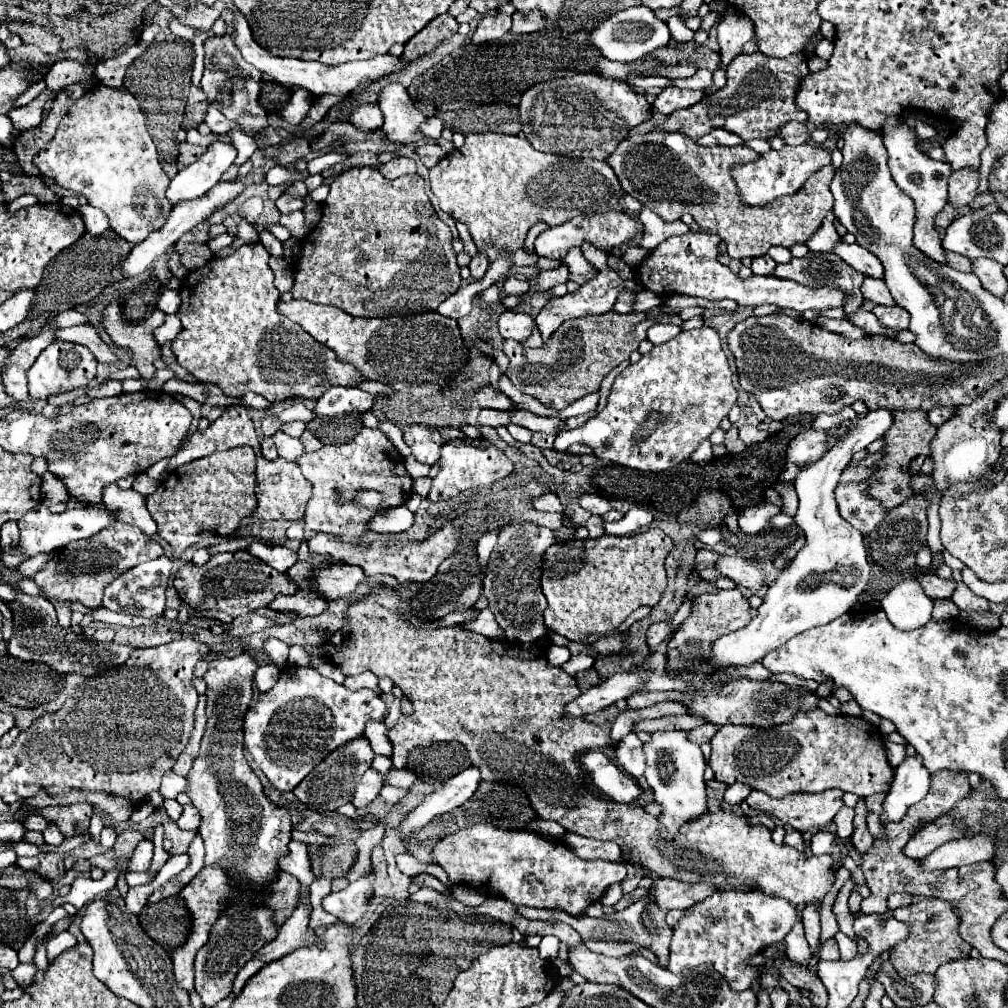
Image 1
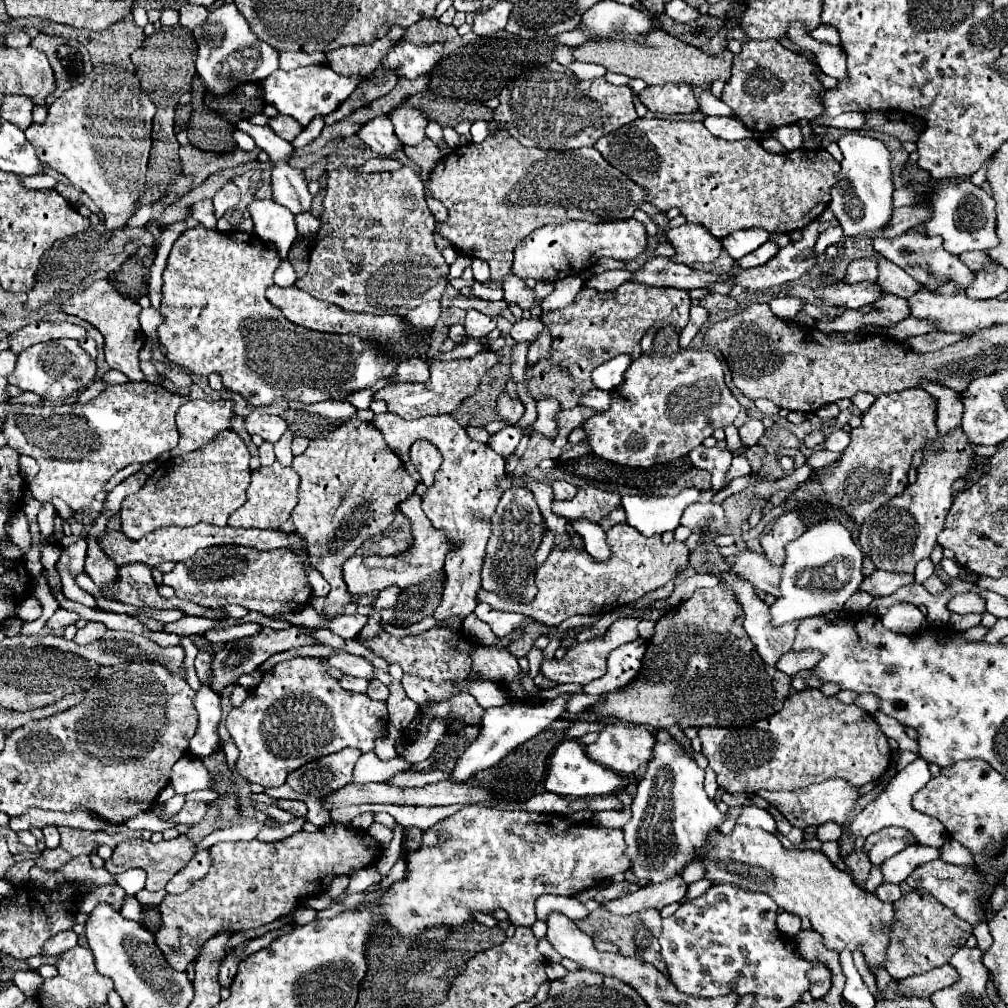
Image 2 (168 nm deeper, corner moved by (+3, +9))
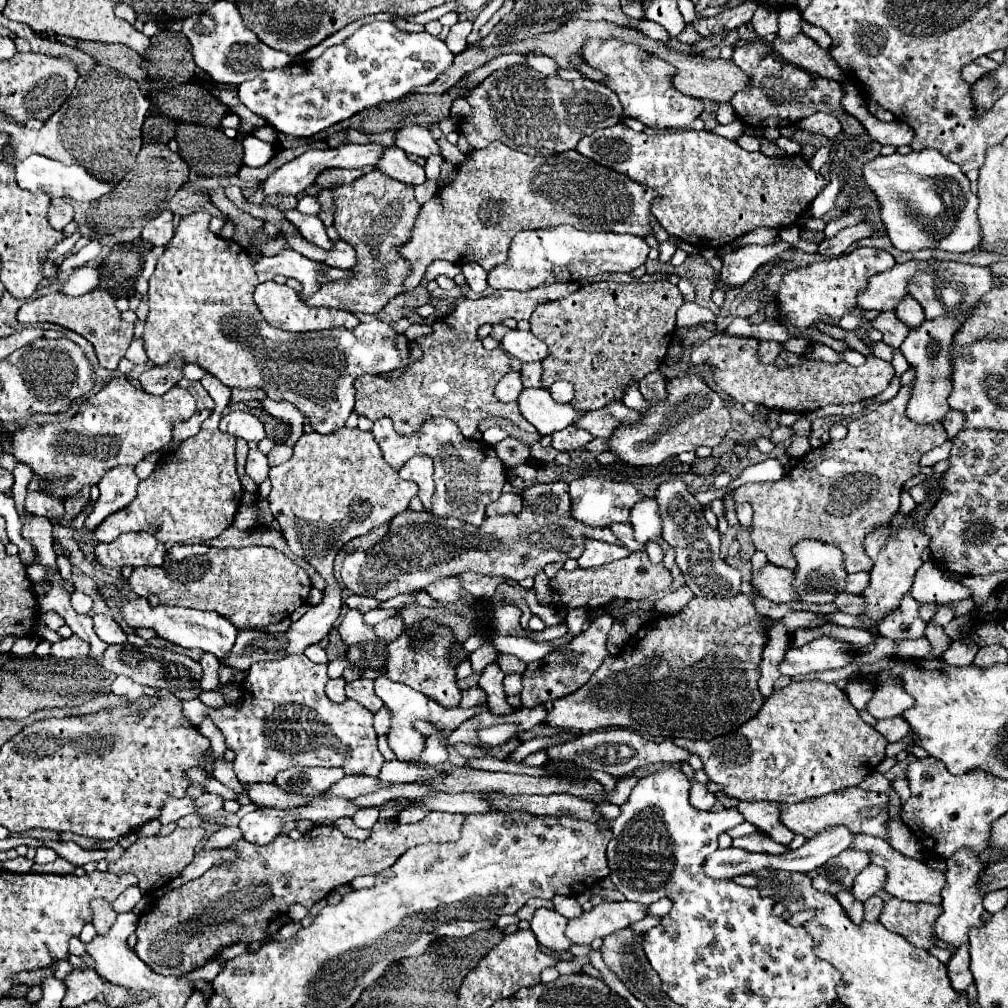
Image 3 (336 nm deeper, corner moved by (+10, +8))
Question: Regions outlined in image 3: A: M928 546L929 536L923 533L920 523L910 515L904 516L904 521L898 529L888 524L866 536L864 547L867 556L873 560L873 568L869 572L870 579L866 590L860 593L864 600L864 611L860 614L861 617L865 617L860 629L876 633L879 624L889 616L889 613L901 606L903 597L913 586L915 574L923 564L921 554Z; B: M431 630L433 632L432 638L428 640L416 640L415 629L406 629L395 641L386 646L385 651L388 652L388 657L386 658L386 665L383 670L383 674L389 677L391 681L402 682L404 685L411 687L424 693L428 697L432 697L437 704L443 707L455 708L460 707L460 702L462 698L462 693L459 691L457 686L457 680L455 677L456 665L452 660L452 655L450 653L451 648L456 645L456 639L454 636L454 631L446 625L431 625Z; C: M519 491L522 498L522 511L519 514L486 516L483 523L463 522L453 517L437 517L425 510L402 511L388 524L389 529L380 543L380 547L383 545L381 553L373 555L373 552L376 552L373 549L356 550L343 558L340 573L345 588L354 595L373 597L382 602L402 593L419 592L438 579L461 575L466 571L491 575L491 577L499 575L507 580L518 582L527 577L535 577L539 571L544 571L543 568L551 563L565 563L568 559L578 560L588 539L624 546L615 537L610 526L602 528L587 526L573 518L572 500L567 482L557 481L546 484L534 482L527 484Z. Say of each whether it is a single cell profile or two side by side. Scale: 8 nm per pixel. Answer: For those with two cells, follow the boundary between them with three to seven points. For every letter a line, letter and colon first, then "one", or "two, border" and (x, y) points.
A: one
B: one
C: one

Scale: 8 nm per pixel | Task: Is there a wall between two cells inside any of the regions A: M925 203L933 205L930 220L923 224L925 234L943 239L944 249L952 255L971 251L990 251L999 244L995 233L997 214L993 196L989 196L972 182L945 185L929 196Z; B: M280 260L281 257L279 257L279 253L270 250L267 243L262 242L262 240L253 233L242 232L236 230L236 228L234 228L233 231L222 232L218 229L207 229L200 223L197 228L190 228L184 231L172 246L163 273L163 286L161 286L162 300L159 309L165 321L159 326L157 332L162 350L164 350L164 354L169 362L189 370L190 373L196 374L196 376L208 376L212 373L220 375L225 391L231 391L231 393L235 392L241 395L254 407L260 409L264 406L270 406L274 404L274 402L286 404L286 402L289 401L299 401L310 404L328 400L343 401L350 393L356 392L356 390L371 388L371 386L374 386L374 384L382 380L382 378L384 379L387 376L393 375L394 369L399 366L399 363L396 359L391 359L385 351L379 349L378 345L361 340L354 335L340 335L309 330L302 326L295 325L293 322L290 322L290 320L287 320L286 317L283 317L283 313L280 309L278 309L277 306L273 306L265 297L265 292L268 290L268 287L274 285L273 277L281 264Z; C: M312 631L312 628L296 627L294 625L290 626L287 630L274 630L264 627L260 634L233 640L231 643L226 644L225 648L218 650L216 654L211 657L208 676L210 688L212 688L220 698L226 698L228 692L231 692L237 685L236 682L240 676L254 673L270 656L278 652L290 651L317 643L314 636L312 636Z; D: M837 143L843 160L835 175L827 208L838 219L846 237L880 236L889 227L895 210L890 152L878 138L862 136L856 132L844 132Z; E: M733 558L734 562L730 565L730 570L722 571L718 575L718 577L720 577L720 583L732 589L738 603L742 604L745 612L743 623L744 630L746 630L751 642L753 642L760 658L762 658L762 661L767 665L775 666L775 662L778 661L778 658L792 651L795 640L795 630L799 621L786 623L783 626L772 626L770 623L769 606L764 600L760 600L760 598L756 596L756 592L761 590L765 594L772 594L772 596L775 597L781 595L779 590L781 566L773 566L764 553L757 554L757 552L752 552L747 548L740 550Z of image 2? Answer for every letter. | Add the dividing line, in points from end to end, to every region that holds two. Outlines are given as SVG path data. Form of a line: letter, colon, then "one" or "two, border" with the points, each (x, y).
A: one
B: one
C: one
D: one
E: two, border (730, 570), (745, 579), (756, 591)

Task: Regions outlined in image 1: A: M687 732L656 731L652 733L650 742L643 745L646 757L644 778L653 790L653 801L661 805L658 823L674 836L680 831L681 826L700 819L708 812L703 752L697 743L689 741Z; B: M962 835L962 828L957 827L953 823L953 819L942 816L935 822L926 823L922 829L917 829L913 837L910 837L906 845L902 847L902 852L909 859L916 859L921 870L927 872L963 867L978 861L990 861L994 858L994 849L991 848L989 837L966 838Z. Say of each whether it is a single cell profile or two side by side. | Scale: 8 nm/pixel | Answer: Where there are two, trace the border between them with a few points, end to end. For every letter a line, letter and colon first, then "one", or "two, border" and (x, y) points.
A: one
B: two, border (961, 837), (946, 840), (917, 861)

